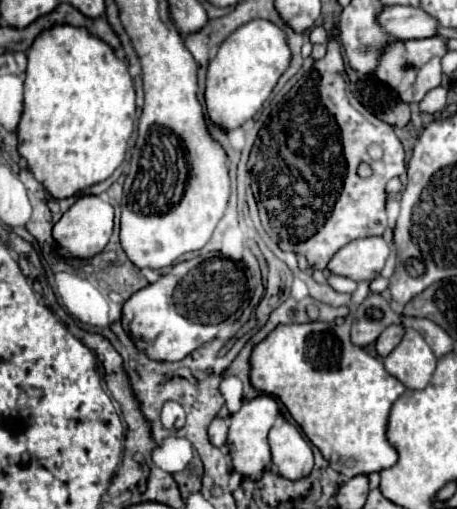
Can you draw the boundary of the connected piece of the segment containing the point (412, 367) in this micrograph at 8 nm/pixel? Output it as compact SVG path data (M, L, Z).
M406 330L404 340L384 358L386 370L406 388L422 390L436 370L436 356L416 330Z

